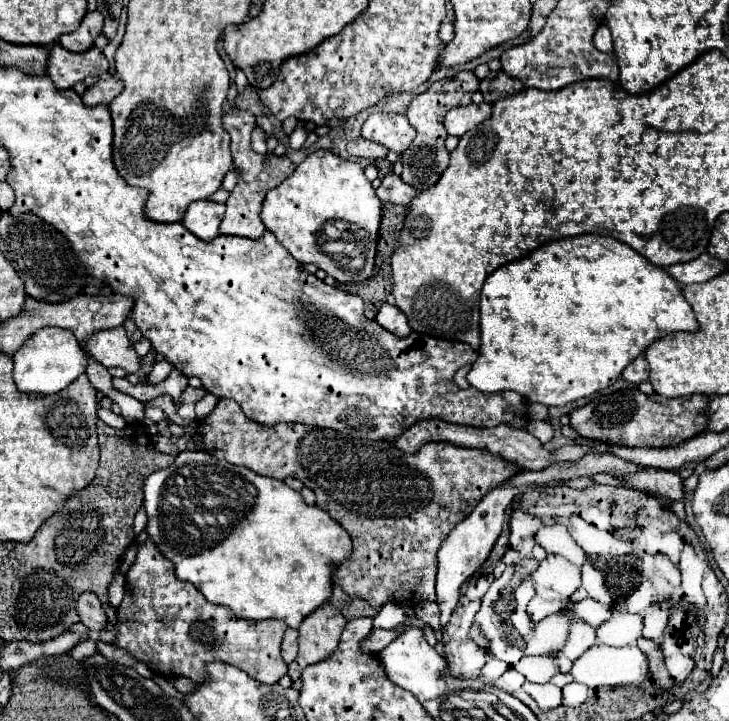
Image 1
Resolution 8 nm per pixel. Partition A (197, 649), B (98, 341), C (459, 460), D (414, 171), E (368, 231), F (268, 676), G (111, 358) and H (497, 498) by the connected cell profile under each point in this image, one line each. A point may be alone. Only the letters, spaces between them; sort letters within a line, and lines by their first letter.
A F
B G
C
D
E
H

